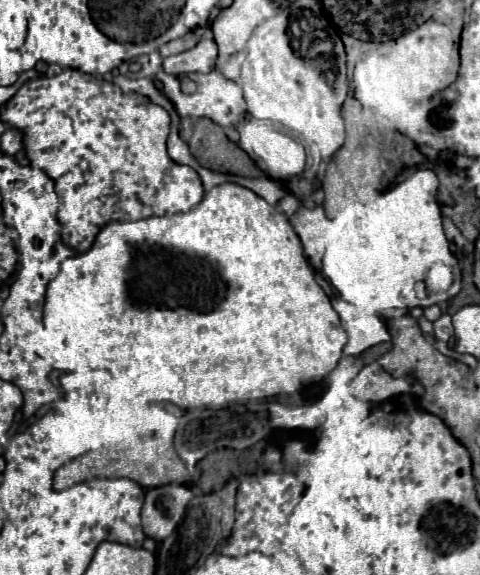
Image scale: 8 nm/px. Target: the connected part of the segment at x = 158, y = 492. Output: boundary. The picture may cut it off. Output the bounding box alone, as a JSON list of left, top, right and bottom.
[142,484,192,542]

